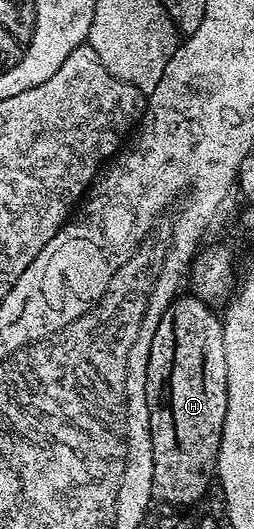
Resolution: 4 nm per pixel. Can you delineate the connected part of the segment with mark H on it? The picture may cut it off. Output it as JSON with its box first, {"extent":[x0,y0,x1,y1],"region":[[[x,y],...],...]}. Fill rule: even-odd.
{"extent":[145,296,229,508],"region":[[[177,296],[169,304],[169,308],[165,308],[165,316],[161,316],[161,324],[157,324],[157,332],[153,332],[153,348],[149,348],[149,364],[147,365],[147,375],[145,376],[145,396],[147,397],[147,407],[149,408],[149,428],[151,429],[151,443],[153,444],[153,484],[151,485],[154,497],[160,502],[167,502],[170,506],[177,506],[180,508],[191,508],[194,502],[202,503],[205,495],[208,493],[209,487],[213,482],[213,475],[217,470],[217,463],[219,461],[219,445],[221,444],[221,432],[223,431],[223,425],[225,424],[225,412],[227,411],[227,377],[229,376],[229,368],[225,364],[225,336],[223,335],[223,320],[217,313],[214,314],[212,307],[206,302],[202,302],[201,299],[188,296]]]}

